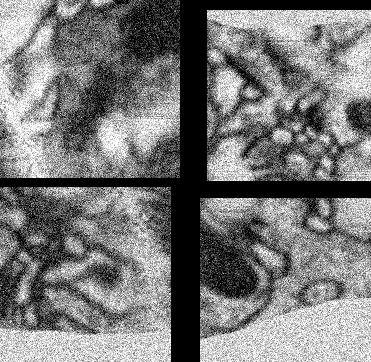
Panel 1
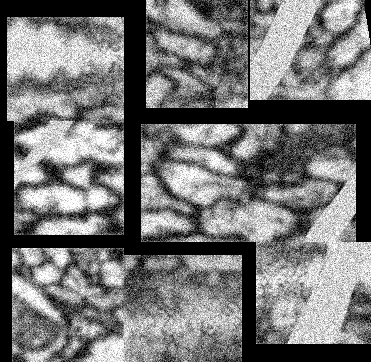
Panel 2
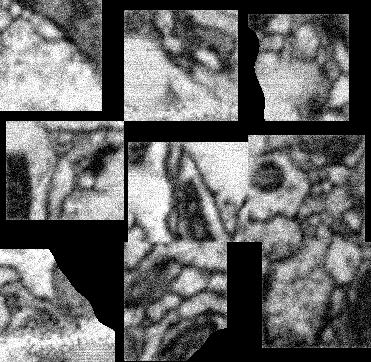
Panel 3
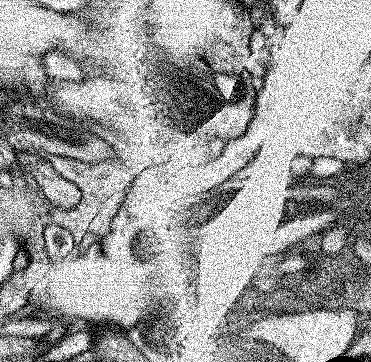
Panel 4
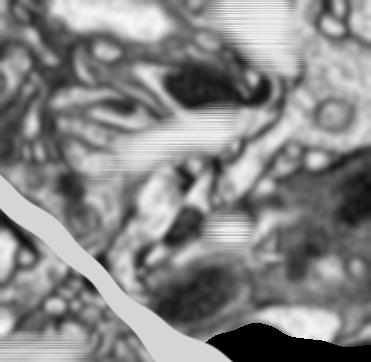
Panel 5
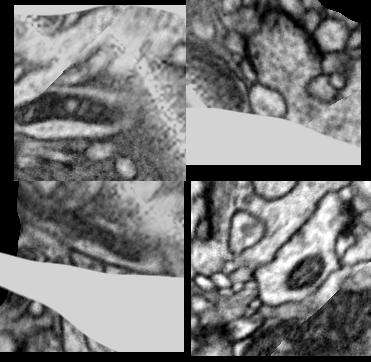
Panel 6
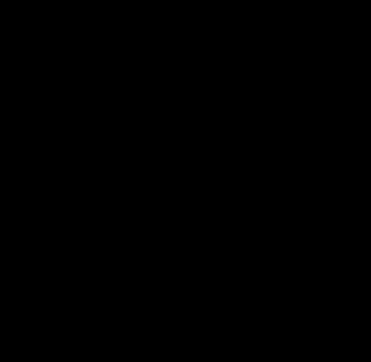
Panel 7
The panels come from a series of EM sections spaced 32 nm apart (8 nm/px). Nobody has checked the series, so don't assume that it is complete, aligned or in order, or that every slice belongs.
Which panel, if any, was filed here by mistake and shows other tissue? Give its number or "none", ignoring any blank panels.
2

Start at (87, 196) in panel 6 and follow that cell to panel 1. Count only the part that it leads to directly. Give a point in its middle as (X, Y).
(3, 243)

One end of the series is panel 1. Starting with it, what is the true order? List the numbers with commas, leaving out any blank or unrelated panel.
1, 5, 4, 6, 3

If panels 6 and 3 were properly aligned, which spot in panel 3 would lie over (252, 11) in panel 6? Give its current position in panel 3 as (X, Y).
(258, 22)

